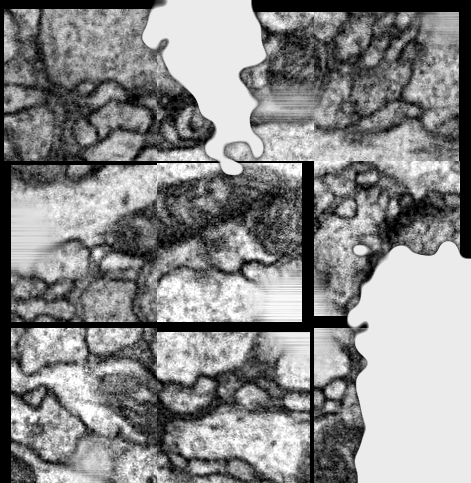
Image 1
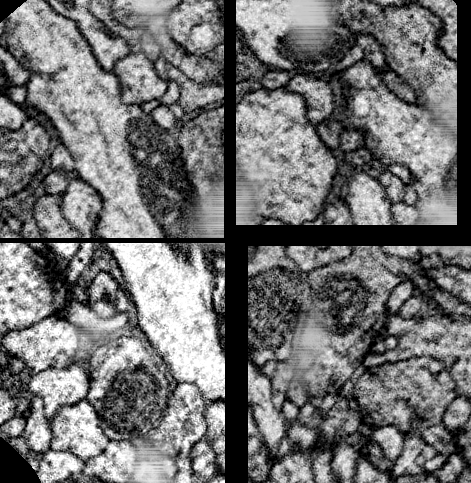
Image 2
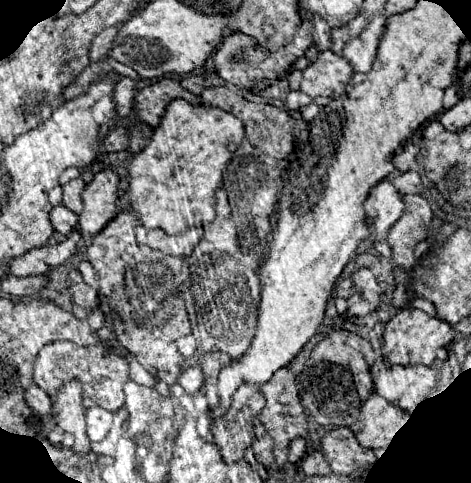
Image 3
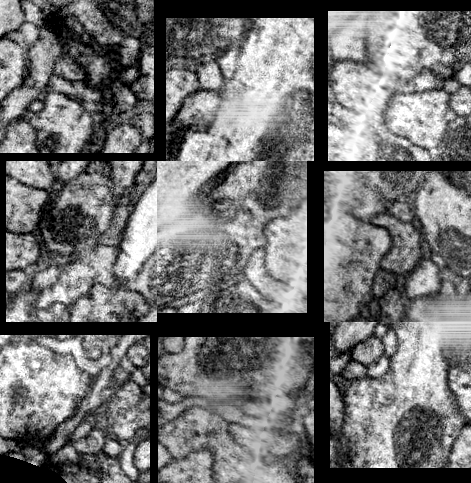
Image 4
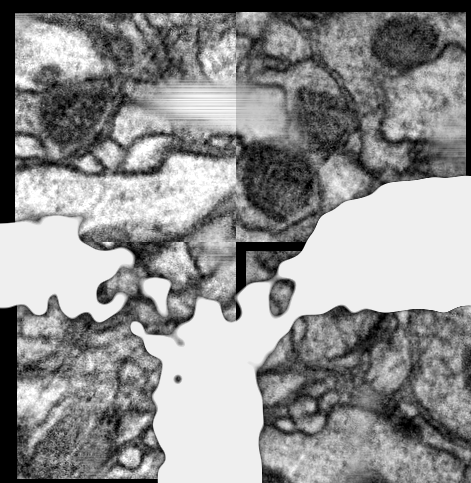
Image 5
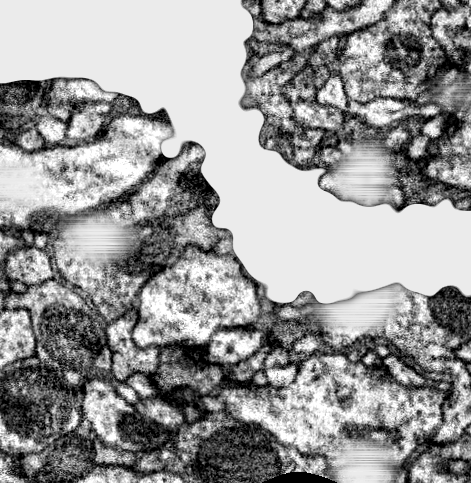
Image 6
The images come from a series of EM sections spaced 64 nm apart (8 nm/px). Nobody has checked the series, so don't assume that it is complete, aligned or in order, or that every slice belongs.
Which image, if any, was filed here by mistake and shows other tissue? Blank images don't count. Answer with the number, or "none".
none

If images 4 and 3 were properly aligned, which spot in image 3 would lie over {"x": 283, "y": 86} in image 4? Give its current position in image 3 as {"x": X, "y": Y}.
{"x": 357, "y": 126}

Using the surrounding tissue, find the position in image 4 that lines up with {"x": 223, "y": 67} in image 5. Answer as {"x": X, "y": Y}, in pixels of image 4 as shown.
{"x": 74, "y": 124}

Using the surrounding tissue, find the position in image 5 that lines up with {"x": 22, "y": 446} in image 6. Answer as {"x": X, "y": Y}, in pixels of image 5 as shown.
{"x": 261, "y": 223}

